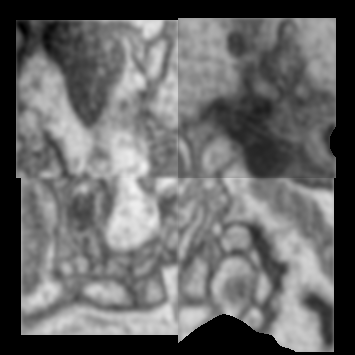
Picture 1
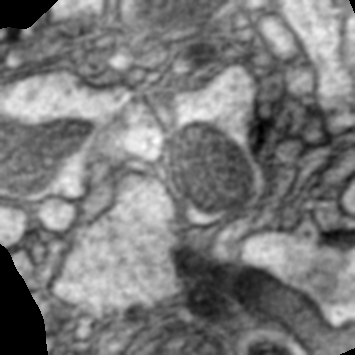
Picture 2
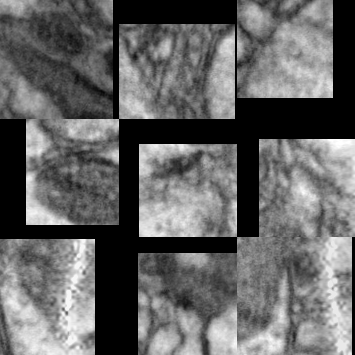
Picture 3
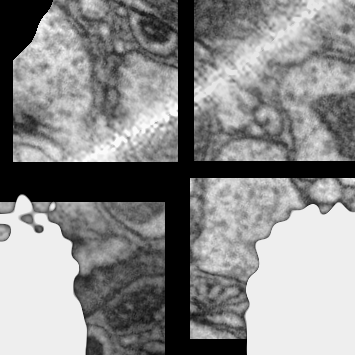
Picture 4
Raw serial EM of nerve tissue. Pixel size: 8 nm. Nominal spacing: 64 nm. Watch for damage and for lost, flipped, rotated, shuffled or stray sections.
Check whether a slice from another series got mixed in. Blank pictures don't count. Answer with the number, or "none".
none

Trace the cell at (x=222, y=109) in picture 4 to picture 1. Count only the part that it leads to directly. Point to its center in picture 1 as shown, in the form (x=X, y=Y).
(x=81, y=76)

